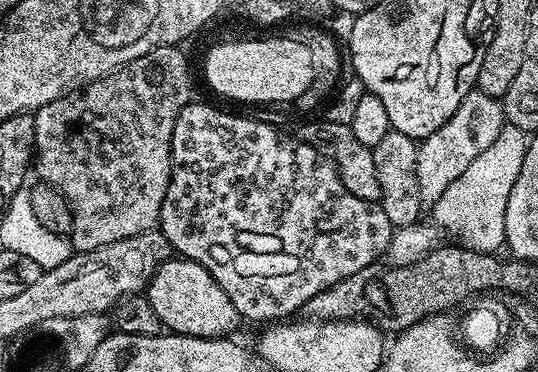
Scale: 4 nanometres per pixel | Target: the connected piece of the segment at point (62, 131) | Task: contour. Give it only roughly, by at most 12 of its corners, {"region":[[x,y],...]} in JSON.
{"region":[[156,47],[33,114],[77,252],[146,233],[190,65]]}

